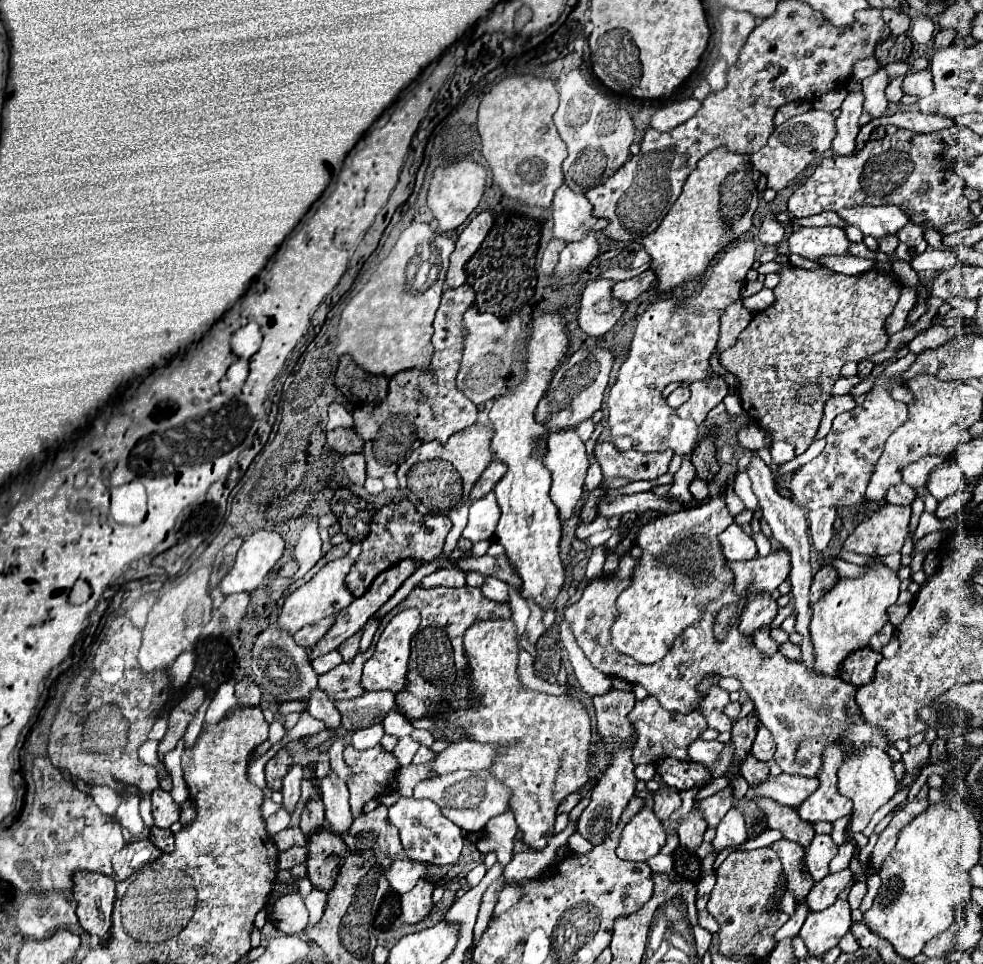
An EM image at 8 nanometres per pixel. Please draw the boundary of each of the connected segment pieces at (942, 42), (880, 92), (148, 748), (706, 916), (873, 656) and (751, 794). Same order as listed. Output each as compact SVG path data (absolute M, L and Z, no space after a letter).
M941 29L941 31L935 35L935 47L939 49L939 47L951 45L951 43L955 41L955 35L957 35L955 29Z
M881 65L861 85L863 85L863 95L865 95L865 111L873 117L881 117L889 105L889 101L885 97L885 87L889 85L889 75L887 75L885 67Z
M145 741L141 747L139 747L139 761L145 763L145 765L151 765L159 771L159 759L157 759L157 741Z
M709 895L696 900L696 908L698 911L698 923L701 927L708 930L711 934L718 934L720 932L720 925L715 918L707 911L707 902Z
M863 647L863 649L857 649L853 651L839 667L837 671L837 677L843 679L845 683L851 683L855 687L861 687L861 685L867 685L873 681L873 675L875 675L875 667L877 663L883 659L883 655L879 651L873 651L869 647Z
M781 773L777 777L769 775L761 785L749 787L747 799L757 799L757 797L769 797L775 799L777 803L797 807L801 805L815 789L819 781L815 777L801 777L801 775L787 775Z

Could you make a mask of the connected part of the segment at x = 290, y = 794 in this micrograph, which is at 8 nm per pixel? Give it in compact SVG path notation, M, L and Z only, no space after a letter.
M293 765L291 771L283 779L283 789L281 789L281 793L283 793L283 807L289 811L289 815L295 811L295 805L299 801L301 779L303 779L303 767L301 765Z

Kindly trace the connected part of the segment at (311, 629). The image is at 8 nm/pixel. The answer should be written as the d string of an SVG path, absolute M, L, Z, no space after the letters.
M327 617L323 621L317 621L313 625L307 625L307 627L301 627L293 637L295 637L295 643L301 645L301 647L313 647L333 625L335 617Z

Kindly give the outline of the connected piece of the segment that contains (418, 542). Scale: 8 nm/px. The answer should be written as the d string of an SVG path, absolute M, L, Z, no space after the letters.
M407 499L401 503L391 503L381 507L373 515L371 531L363 541L363 551L345 579L347 589L353 593L353 597L361 597L381 571L393 567L403 559L415 559L421 563L435 561L443 553L443 543L449 529L451 529L451 519L447 515L421 515L417 513L415 505Z

